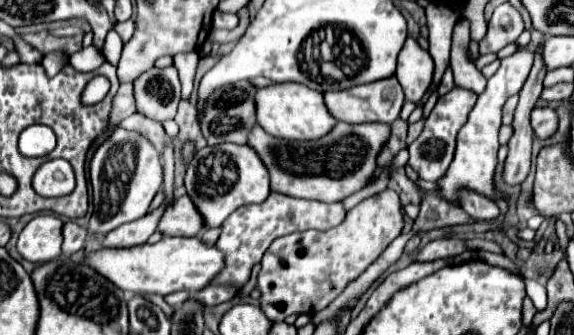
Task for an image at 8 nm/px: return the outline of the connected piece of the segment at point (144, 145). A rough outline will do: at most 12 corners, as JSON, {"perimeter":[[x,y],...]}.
{"perimeter":[[117,125],[89,163],[89,231],[147,213],[163,185],[161,155]]}

